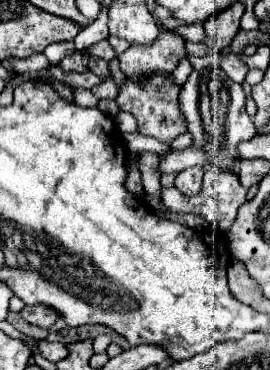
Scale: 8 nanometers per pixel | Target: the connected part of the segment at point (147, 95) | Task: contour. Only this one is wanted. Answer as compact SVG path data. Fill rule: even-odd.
M172 74L168 76L140 76L140 80L126 80L118 88L116 104L120 110L130 112L138 122L138 132L144 136L152 136L160 142L172 142L180 134L188 132L188 122L180 112L180 86L174 82Z

